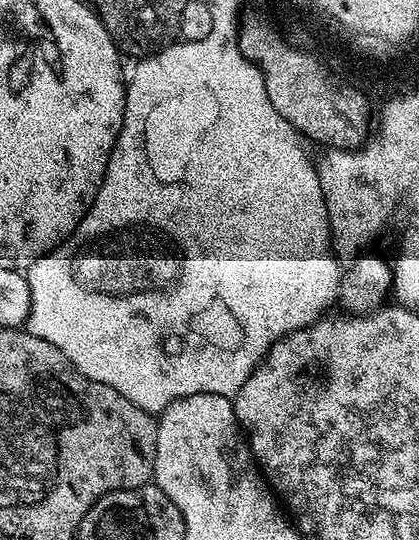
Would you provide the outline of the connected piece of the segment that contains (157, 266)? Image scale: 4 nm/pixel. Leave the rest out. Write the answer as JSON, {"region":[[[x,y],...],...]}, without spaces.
{"region":[[[227,29],[220,31],[199,41],[183,39],[178,41],[179,43],[168,42],[166,45],[158,48],[158,50],[160,49],[159,52],[156,50],[154,53],[148,54],[136,65],[135,72],[129,75],[125,83],[123,124],[119,126],[119,136],[115,138],[115,146],[112,147],[111,156],[107,159],[107,168],[103,174],[103,186],[99,188],[98,193],[96,193],[94,199],[91,200],[86,208],[83,218],[79,220],[74,231],[67,236],[65,242],[56,247],[55,250],[47,252],[37,262],[26,268],[25,271],[27,284],[31,290],[31,314],[27,316],[26,330],[30,331],[32,335],[49,341],[49,345],[57,345],[57,349],[61,349],[61,353],[65,353],[65,357],[69,357],[71,364],[86,379],[109,385],[114,391],[121,393],[121,397],[129,397],[129,401],[133,401],[133,405],[137,405],[141,409],[152,413],[162,413],[173,401],[193,393],[213,393],[214,395],[234,397],[241,389],[241,385],[245,385],[245,381],[255,372],[255,368],[267,358],[267,352],[270,351],[271,346],[275,342],[293,334],[295,331],[300,331],[302,327],[308,327],[310,323],[314,323],[316,319],[320,318],[330,308],[327,306],[331,302],[336,302],[339,299],[341,267],[339,271],[338,261],[340,262],[340,260],[334,254],[331,254],[332,256],[327,255],[327,247],[329,251],[333,240],[331,238],[331,227],[327,224],[327,206],[321,193],[319,172],[316,164],[312,160],[311,163],[307,160],[307,155],[303,152],[302,145],[299,144],[301,139],[295,128],[289,125],[289,121],[285,121],[285,117],[281,117],[281,113],[277,113],[277,109],[273,109],[263,84],[263,74],[259,72],[258,67],[254,63],[249,62],[241,54],[236,36],[232,32],[230,35]]]}

